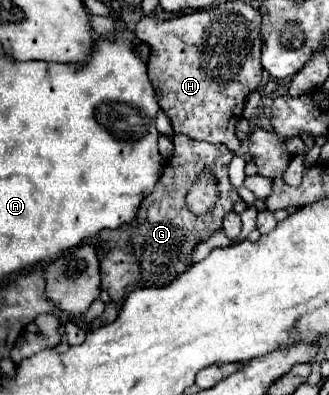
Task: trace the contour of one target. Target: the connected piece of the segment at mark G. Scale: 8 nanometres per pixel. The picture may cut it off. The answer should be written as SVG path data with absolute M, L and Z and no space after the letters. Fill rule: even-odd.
M174 136L174 154L164 164L162 176L156 182L152 194L148 194L136 214L136 224L126 224L116 230L102 232L100 244L106 248L102 262L102 290L108 292L114 306L120 310L126 296L136 288L160 288L168 286L174 278L186 272L192 264L192 254L198 244L198 236L210 234L222 226L224 214L232 212L234 204L242 198L228 180L228 164L234 158L234 152L224 148L224 144L196 142L188 136ZM204 166L210 166L220 188L220 198L216 206L206 216L192 216L186 210L184 196L192 180L202 172Z

